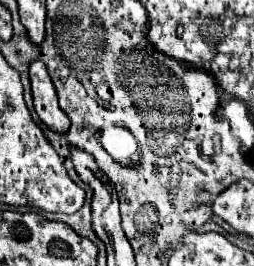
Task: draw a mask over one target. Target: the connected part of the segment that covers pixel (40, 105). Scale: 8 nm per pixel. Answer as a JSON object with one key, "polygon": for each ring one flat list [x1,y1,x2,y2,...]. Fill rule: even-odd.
{"polygon":[[32,62,30,66,30,82,32,82,32,96,34,96,34,110,40,120,54,132,66,134,70,128,70,118,58,106,58,96,52,86,48,72,44,70,42,62]]}

